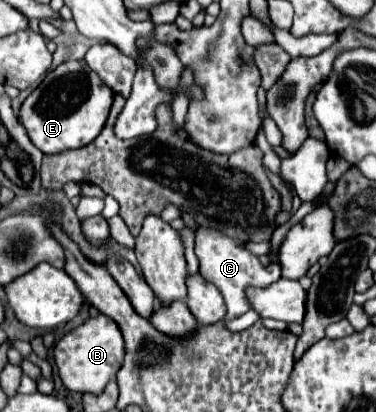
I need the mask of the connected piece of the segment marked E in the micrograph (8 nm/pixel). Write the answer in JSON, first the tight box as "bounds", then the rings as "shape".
{"bounds":[18,61,112,155],"shape":[[[66,61],[52,69],[44,81],[26,97],[20,107],[18,119],[26,129],[30,141],[46,155],[56,155],[70,149],[80,149],[92,143],[102,131],[110,105],[112,89],[86,67],[84,61]]]}

